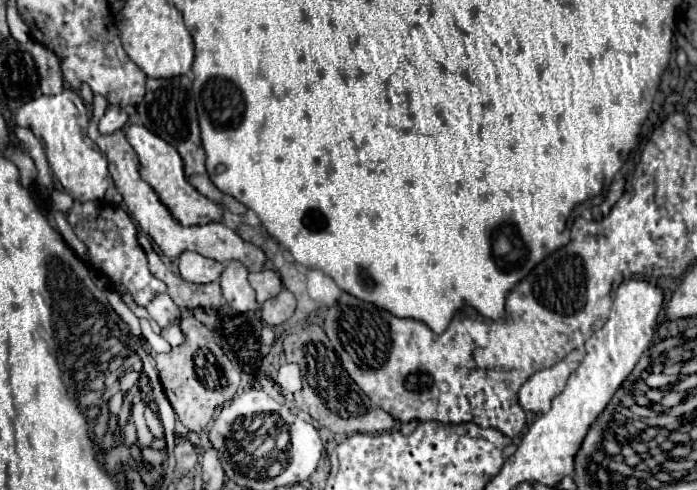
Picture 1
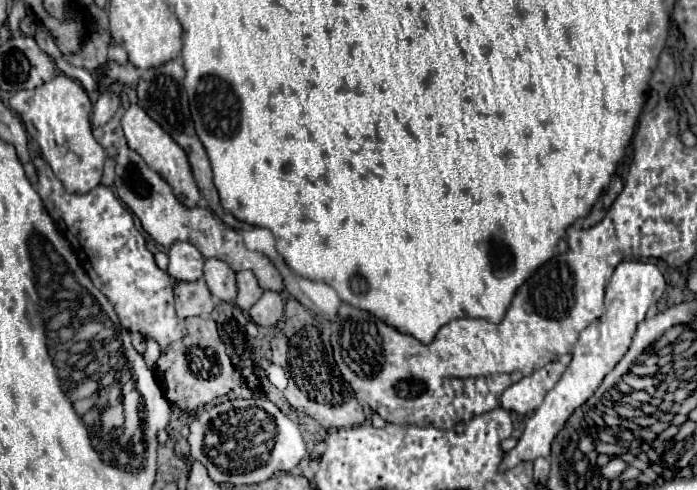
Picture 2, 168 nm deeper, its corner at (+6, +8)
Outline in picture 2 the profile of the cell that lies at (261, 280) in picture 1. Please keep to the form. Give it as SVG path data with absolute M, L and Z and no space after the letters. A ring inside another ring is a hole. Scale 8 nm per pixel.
M249 270L237 272L237 286L239 286L239 296L237 296L235 304L239 304L241 310L249 310L249 308L261 298L261 294L265 292L265 290L259 286L255 274L249 272Z

